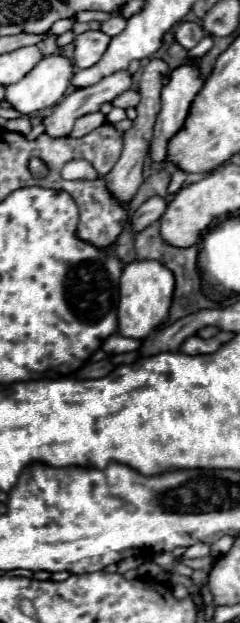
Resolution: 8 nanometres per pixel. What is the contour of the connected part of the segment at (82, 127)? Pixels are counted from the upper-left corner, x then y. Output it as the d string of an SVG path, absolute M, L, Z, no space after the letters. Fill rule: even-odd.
M92 112L92 114L86 114L82 118L76 120L72 132L68 134L70 138L82 138L86 134L90 134L92 130L96 130L98 126L102 126L106 122L106 116L102 112Z

